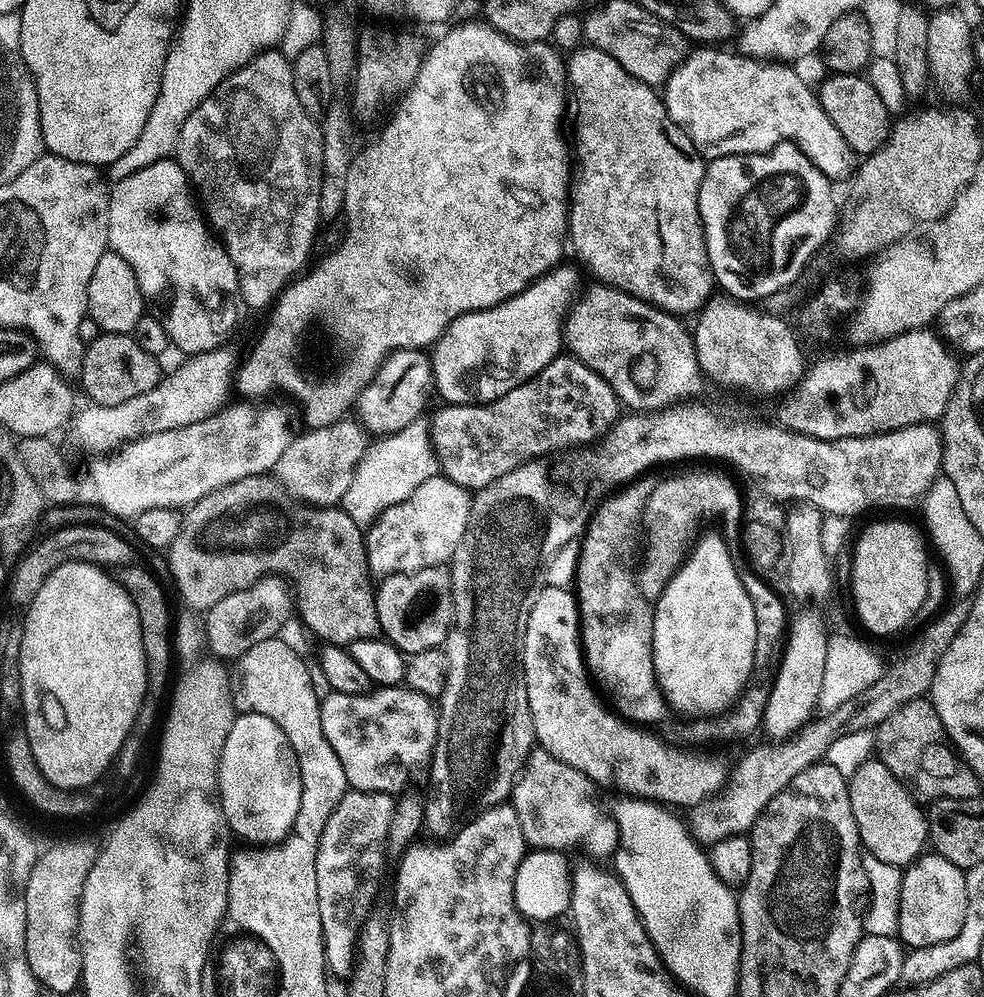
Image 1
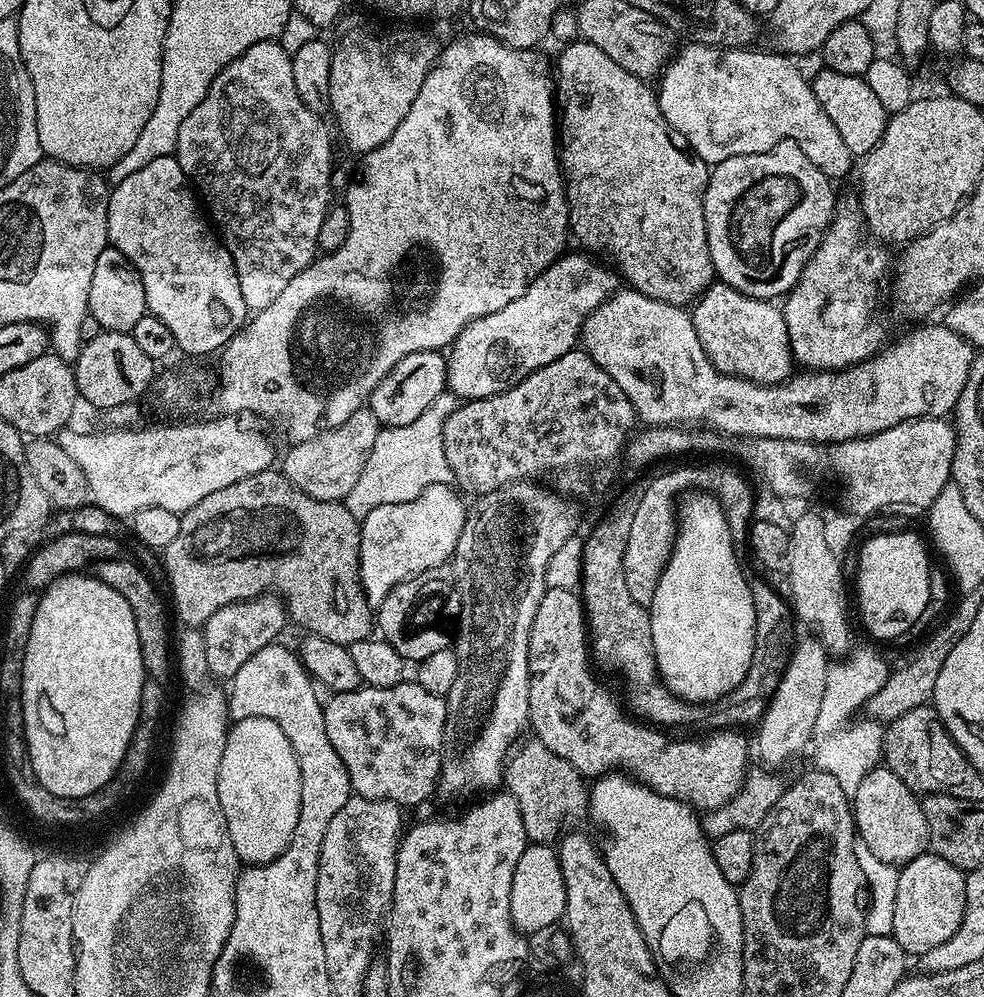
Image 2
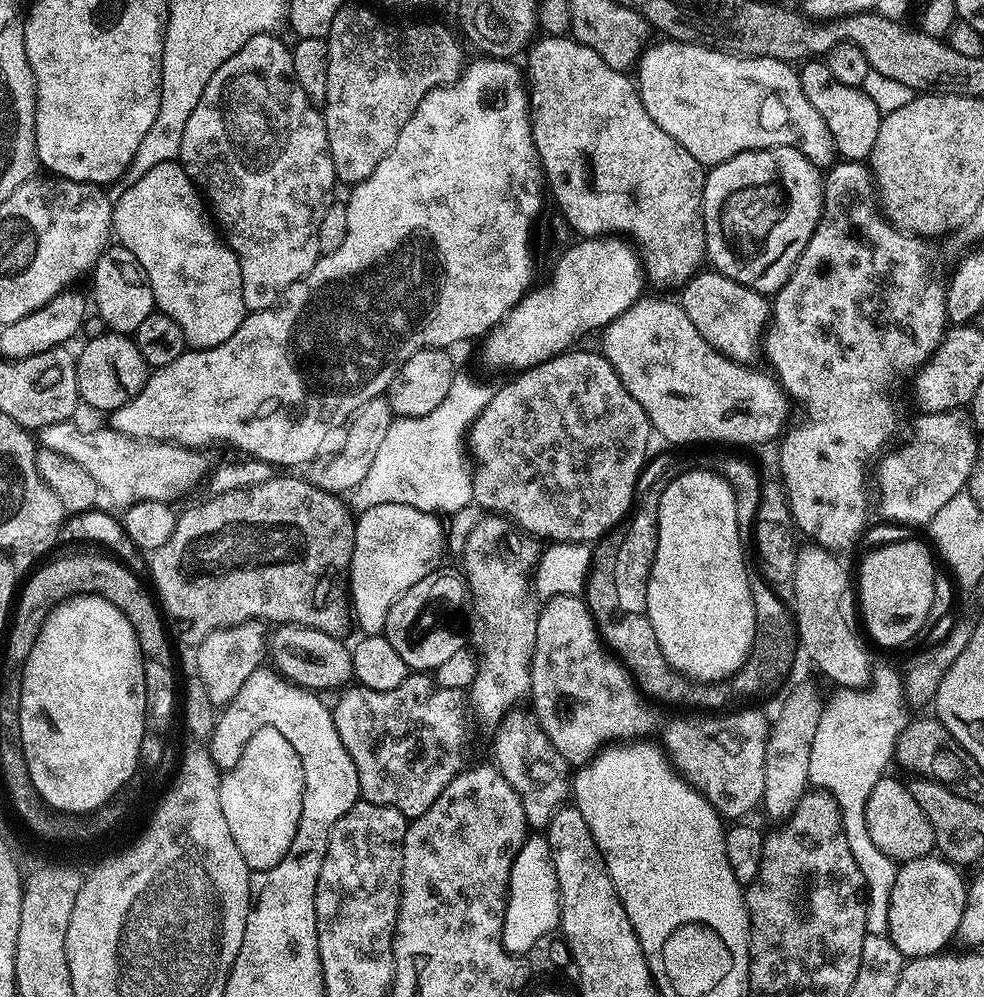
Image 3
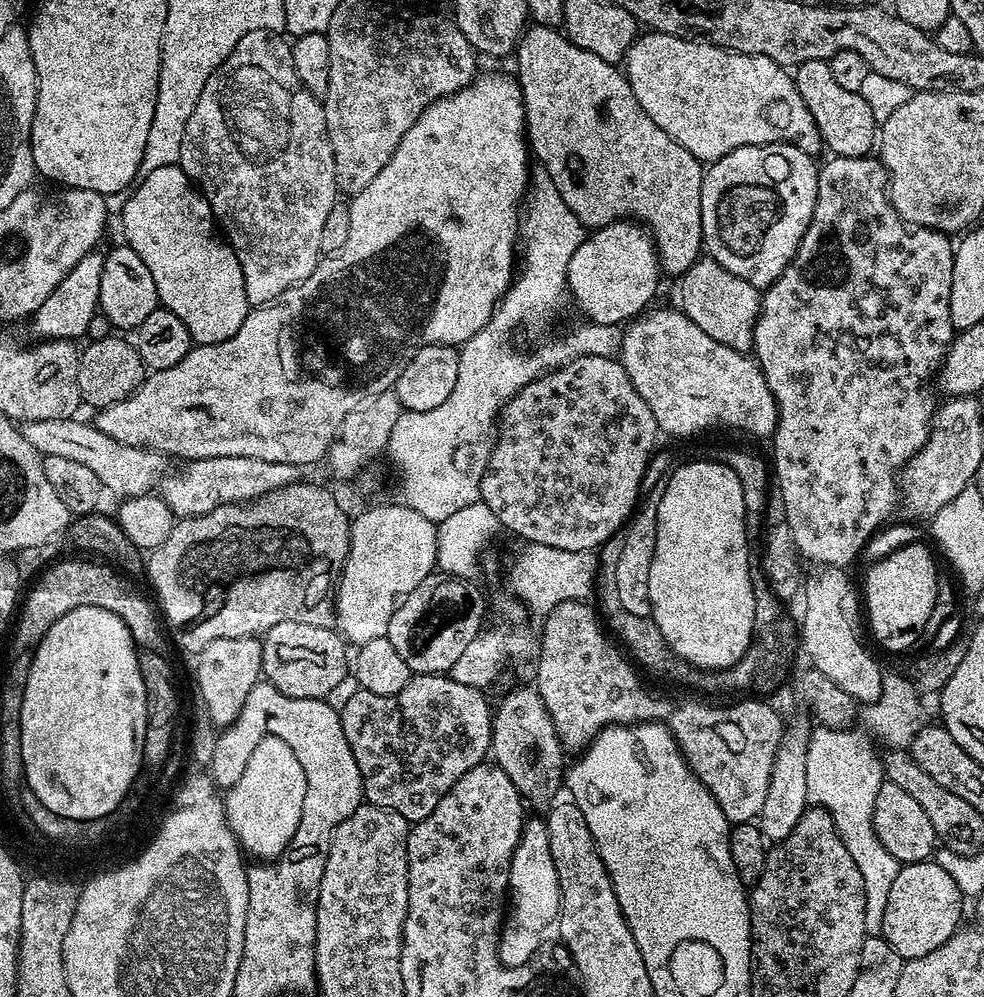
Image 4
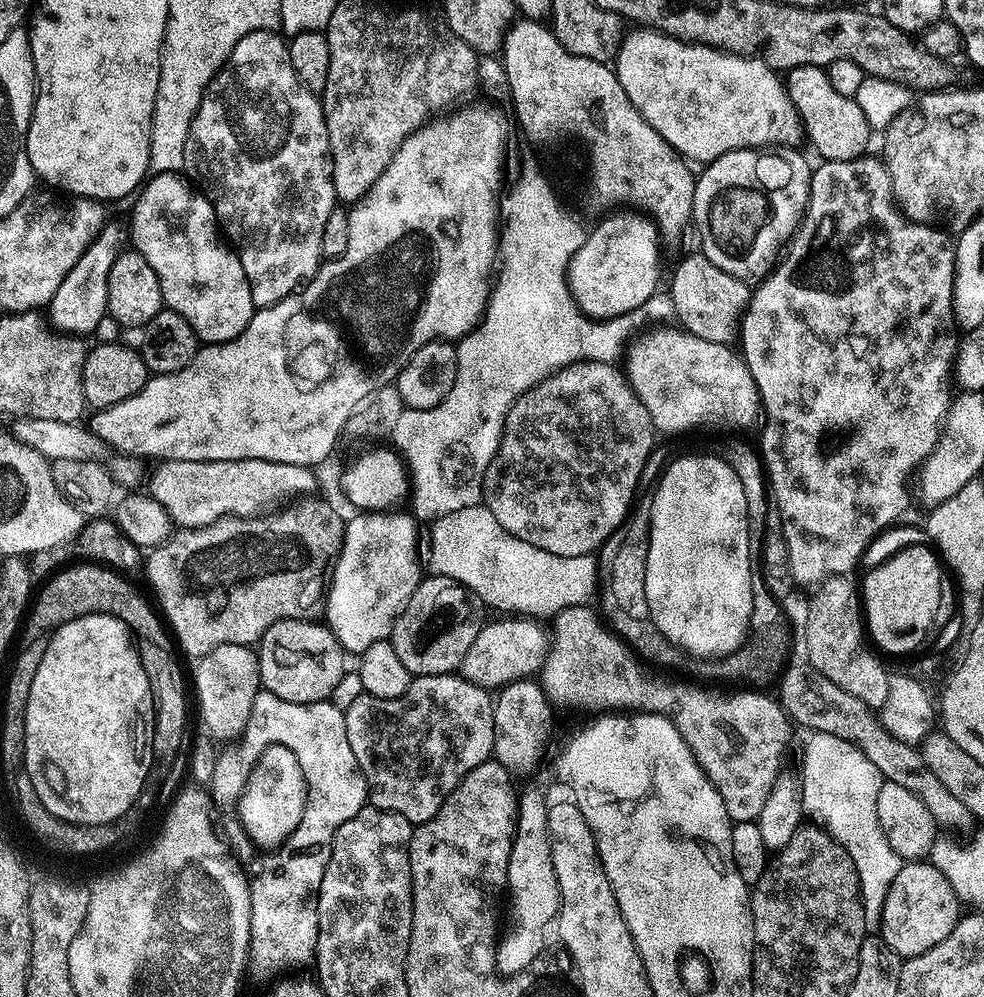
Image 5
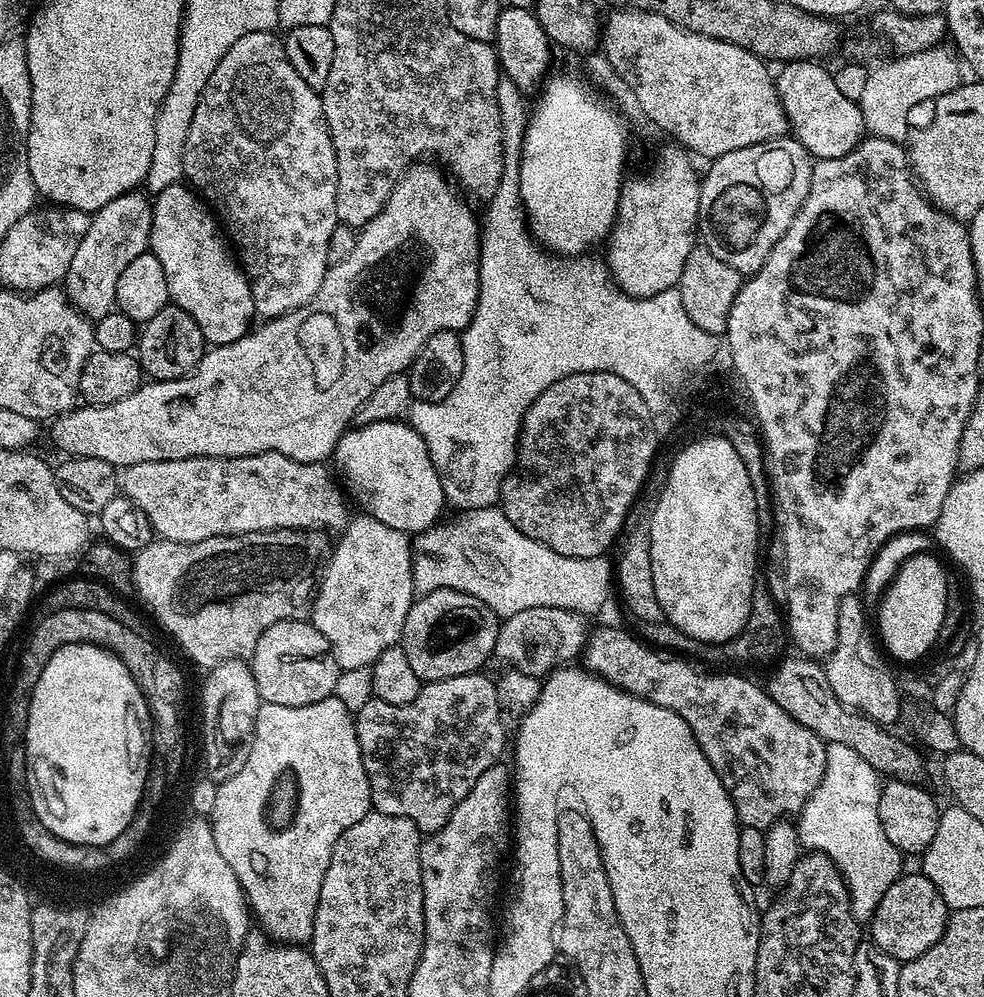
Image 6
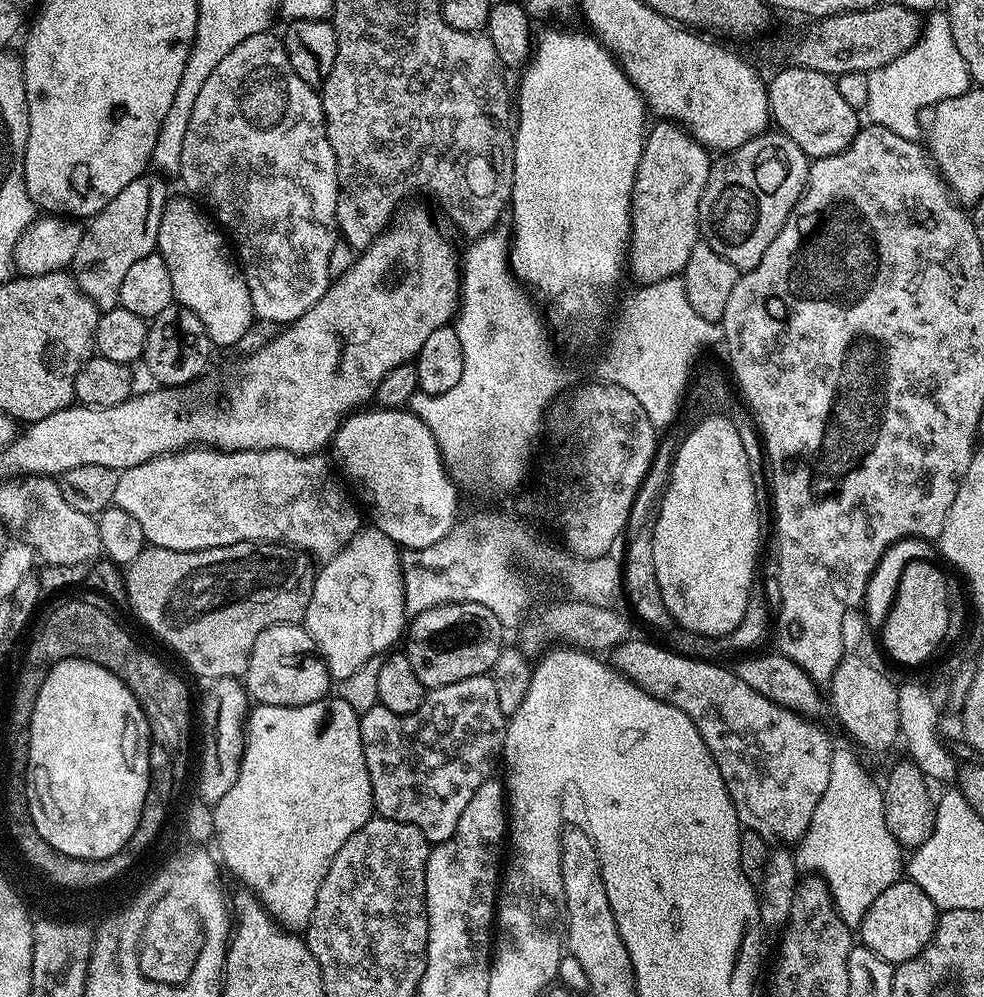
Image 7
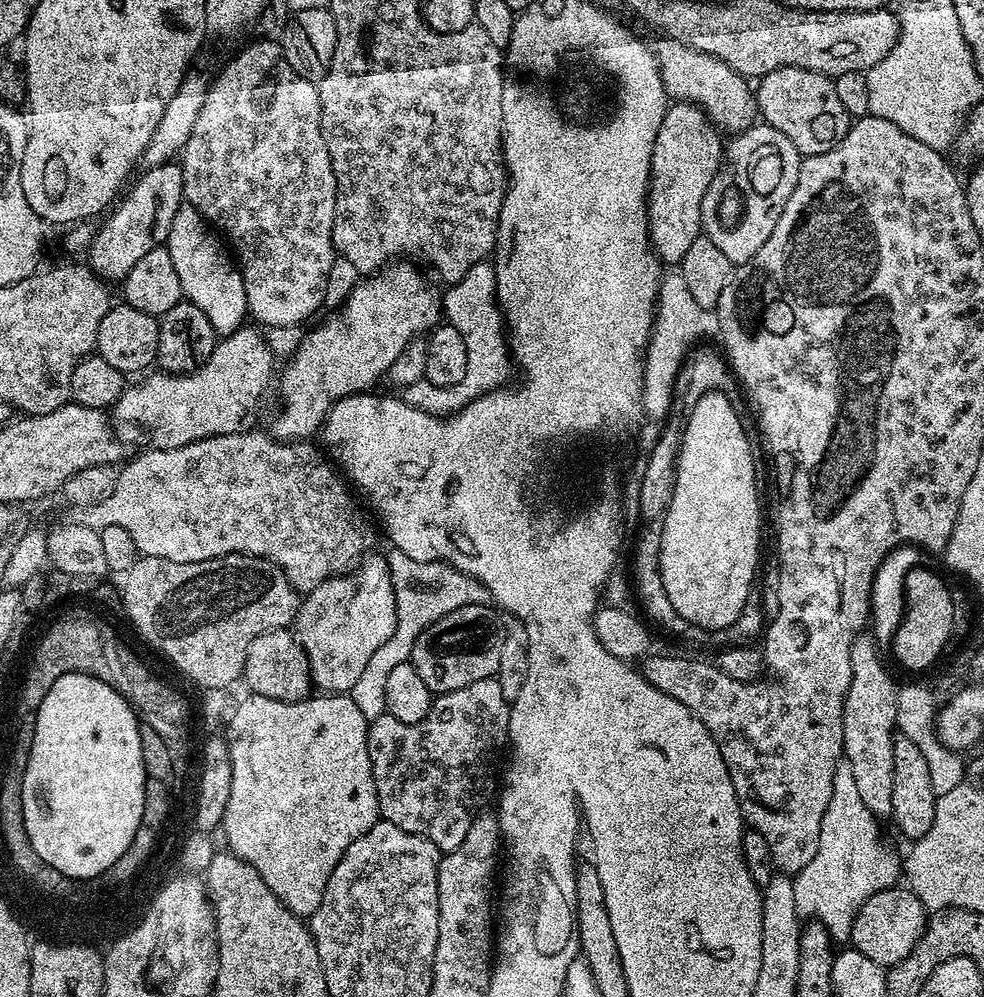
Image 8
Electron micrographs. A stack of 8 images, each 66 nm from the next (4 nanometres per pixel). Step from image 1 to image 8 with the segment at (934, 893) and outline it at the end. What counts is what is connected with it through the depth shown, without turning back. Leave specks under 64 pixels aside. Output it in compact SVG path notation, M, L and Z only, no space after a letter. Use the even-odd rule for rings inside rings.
M907 886L887 888L874 894L874 898L866 898L866 902L858 910L850 944L862 954L866 954L870 962L878 962L887 970L902 962L902 958L906 958L906 954L914 950L918 938L924 932L925 923L924 903Z

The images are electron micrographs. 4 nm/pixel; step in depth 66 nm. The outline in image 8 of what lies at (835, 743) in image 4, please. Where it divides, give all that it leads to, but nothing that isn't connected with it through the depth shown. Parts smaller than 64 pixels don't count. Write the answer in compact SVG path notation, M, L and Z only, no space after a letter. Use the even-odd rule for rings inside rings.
M846 762L837 764L830 806L826 806L826 814L822 814L818 850L814 850L810 863L795 873L792 882L794 906L801 917L823 924L833 941L851 941L854 918L866 898L874 898L874 894L882 890L897 887L901 879L901 857L896 857L884 845L880 837L880 824L870 806L862 802L850 766Z

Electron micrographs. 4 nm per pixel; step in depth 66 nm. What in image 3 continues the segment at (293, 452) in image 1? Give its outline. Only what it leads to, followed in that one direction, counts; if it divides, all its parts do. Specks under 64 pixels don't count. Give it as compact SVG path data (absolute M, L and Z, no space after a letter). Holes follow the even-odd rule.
M375 396L370 402L363 404L343 429L344 437L340 440L340 448L334 449L325 460L315 458L308 461L306 478L314 486L327 492L351 493L352 489L358 486L358 482L362 482L362 478L366 478L366 474L370 471L370 466L378 455L378 446L382 443L382 438L386 438L386 430L390 430L393 419L392 407L388 405L384 396Z

